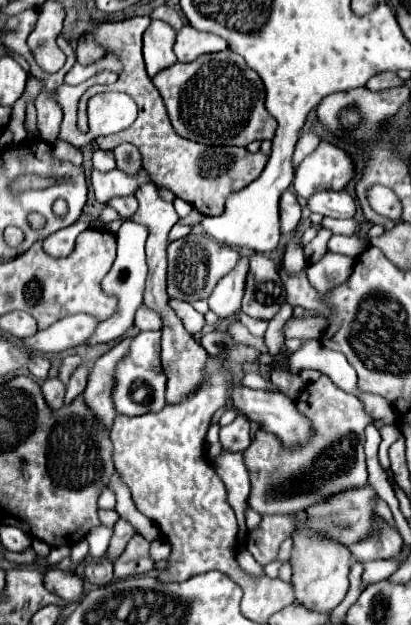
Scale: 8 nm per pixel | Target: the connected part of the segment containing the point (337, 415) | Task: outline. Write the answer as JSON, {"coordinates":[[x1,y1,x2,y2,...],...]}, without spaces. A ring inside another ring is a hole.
{"coordinates":[[321,375,321,379,309,383,301,391,297,399,297,411,313,423,313,435,305,445,301,443,295,447,285,447,277,439,277,435,273,437,269,431,259,429,249,449,245,449,243,457,251,479,249,505,259,515,297,513,337,493,367,485,367,465,357,461,363,461,365,457,363,429,367,427,367,423,371,423,371,419,363,411,361,401,345,393,343,389,337,389,337,385,329,381,329,377],[339,459,347,463,339,463]]}

